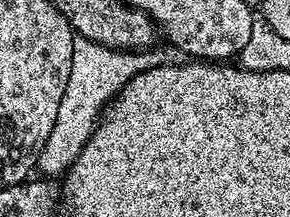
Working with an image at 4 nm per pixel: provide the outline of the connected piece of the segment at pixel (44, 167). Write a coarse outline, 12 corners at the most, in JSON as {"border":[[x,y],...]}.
{"border":[[171,44],[74,50],[58,120],[34,165],[69,173],[106,103],[150,68],[185,61]]}

